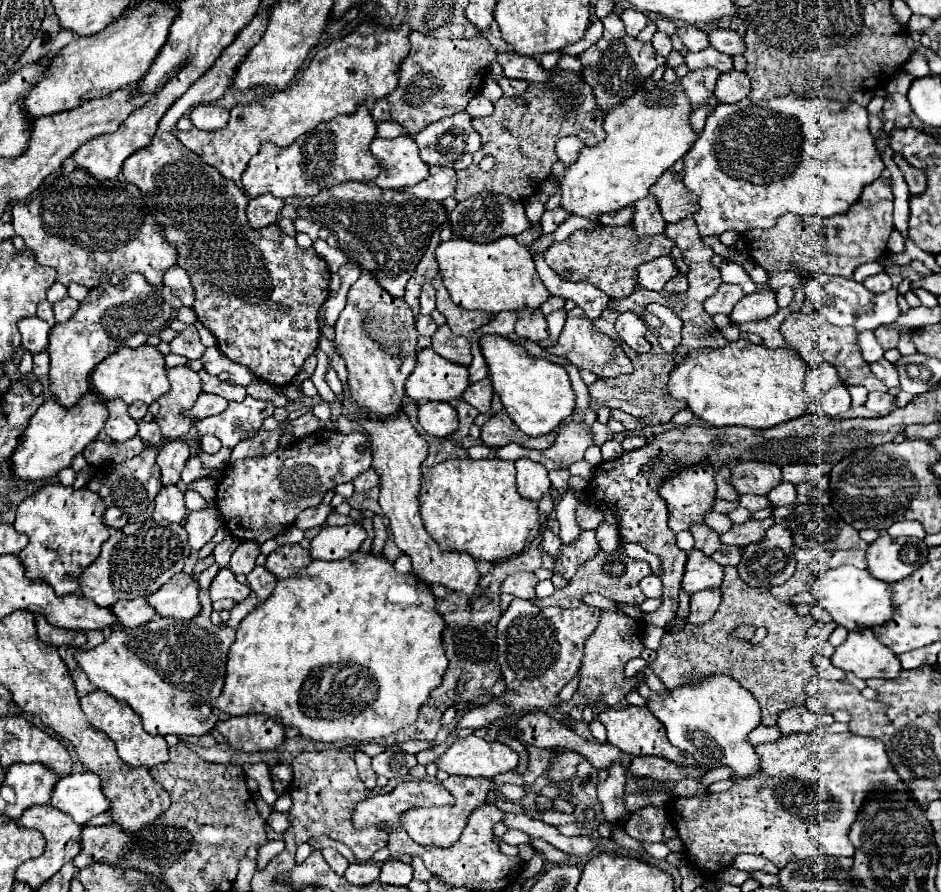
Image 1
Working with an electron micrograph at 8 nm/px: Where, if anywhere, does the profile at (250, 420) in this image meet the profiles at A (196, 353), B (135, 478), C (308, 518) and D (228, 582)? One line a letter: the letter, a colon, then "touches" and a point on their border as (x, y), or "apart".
A: apart
B: apart
C: apart
D: apart

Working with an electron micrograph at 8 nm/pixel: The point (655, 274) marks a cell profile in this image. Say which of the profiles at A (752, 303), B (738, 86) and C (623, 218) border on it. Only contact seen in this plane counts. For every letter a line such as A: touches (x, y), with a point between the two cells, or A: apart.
A: apart
B: apart
C: apart

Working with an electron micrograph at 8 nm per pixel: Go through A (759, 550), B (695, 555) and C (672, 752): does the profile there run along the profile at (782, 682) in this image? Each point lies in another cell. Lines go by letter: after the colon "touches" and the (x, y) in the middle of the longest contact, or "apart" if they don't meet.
A: touches (749, 585)
B: touches (723, 577)
C: apart

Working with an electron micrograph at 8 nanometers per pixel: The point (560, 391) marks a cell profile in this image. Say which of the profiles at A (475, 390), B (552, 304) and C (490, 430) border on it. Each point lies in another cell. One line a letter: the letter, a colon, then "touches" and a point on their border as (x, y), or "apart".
A: touches (491, 383)
B: apart
C: touches (520, 429)

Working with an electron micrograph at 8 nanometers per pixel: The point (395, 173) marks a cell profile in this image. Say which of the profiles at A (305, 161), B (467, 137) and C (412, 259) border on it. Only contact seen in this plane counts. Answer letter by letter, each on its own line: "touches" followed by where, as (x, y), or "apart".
A: touches (376, 158)
B: touches (419, 153)
C: touches (386, 188)

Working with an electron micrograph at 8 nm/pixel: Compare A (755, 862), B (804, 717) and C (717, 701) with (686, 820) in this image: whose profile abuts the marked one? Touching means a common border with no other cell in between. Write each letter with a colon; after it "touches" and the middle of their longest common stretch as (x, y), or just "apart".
A: touches (756, 855)
B: touches (801, 732)
C: touches (759, 766)

